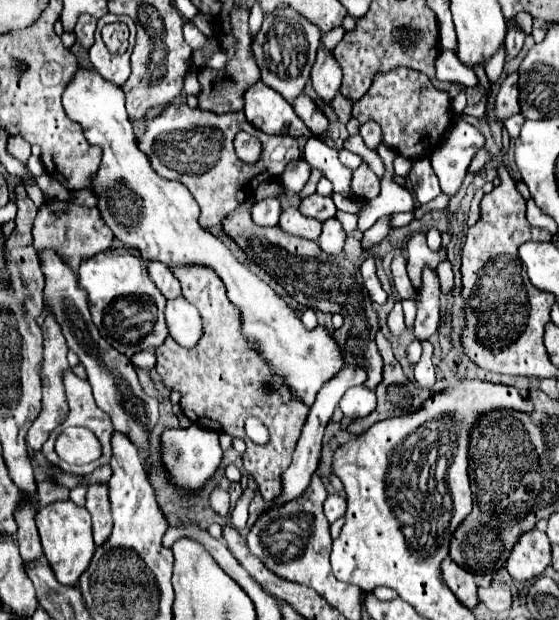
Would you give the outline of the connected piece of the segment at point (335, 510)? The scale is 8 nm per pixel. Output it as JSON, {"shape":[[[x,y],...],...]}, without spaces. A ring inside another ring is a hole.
{"shape":[[[329,495],[327,497],[327,501],[325,501],[325,515],[327,515],[329,523],[337,521],[339,517],[343,517],[345,509],[347,509],[347,501],[341,495]]]}

